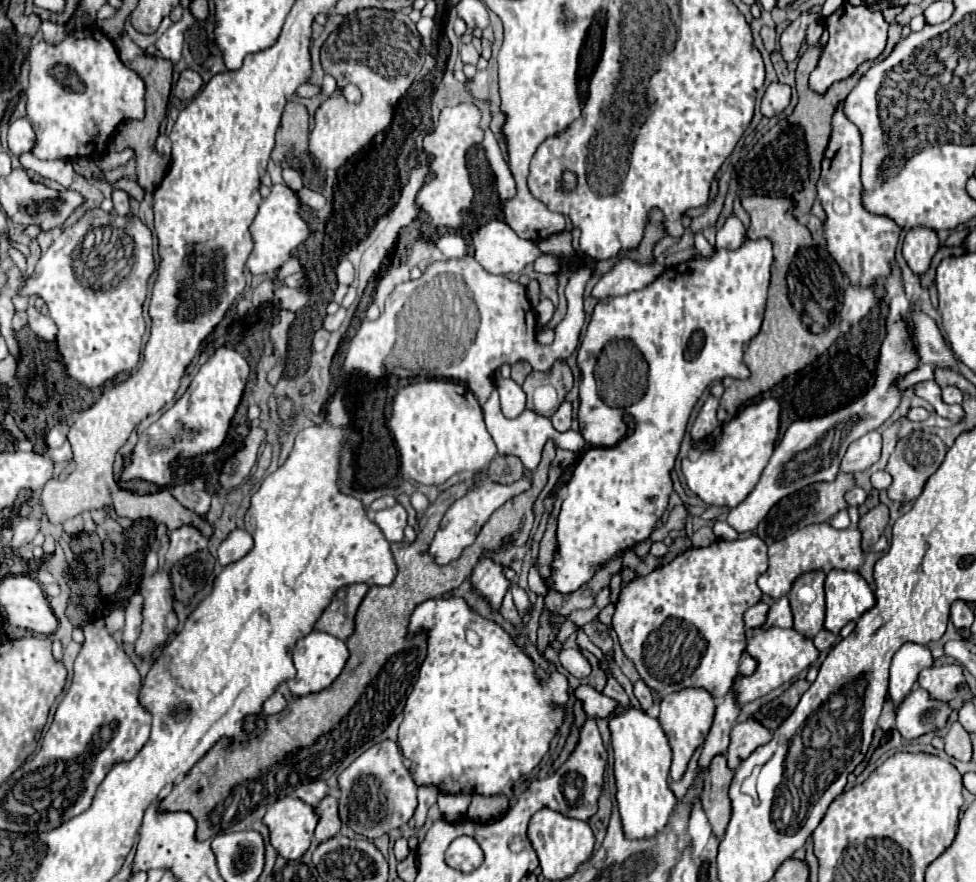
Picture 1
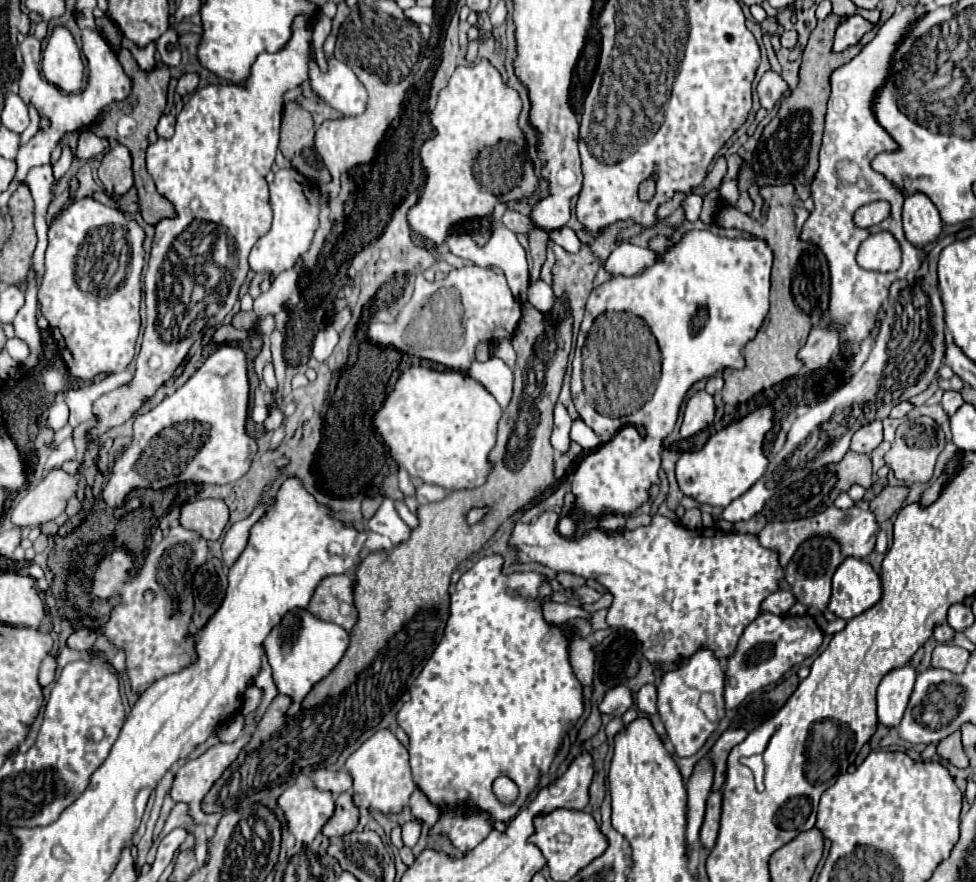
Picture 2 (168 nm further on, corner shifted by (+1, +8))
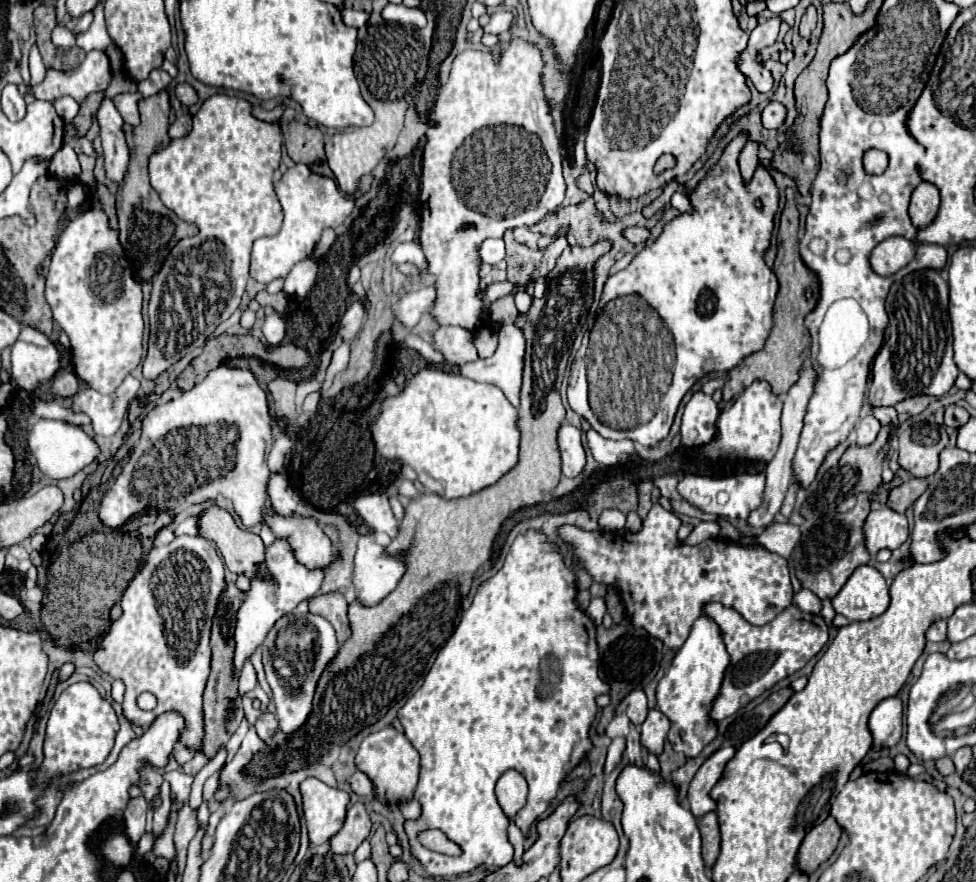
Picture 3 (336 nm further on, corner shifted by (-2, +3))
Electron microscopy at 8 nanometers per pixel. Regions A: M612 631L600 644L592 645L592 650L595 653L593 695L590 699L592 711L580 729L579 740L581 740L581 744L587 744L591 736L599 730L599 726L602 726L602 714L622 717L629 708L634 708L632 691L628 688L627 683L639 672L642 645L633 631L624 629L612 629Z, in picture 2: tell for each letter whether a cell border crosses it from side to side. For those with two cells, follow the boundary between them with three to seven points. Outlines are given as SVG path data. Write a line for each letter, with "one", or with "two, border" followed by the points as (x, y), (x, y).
A: two, border (626, 684), (614, 685), (602, 697), (597, 706), (602, 713)

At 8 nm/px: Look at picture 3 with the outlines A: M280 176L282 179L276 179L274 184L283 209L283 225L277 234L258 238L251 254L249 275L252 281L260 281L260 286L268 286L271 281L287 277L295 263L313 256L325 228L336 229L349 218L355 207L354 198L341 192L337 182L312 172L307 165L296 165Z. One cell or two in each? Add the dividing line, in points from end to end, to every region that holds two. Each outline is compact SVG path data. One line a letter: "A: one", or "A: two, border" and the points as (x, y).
A: one

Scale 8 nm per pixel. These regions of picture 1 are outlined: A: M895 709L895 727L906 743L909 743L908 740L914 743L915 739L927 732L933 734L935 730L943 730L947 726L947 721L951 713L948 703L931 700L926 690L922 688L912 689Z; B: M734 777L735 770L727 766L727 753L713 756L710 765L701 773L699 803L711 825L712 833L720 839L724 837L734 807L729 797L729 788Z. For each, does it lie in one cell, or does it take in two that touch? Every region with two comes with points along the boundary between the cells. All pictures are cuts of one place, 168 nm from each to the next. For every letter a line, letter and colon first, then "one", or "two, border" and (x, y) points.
A: one
B: one

